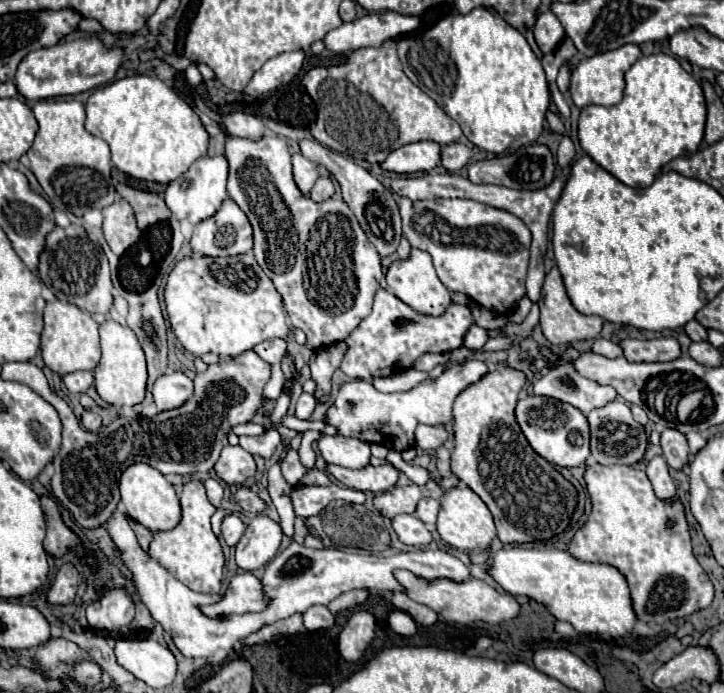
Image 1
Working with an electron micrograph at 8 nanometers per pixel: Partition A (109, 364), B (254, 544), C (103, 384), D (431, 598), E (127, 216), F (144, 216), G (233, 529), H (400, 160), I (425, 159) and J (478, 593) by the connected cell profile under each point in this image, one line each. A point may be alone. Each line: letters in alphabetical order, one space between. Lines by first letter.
A C
B
D J
E
F
G
H I

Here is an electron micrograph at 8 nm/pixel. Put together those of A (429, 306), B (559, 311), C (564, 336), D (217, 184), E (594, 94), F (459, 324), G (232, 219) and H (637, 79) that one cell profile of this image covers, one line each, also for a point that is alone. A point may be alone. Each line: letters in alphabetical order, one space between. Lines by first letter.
A
B C
D
E
F
G
H

